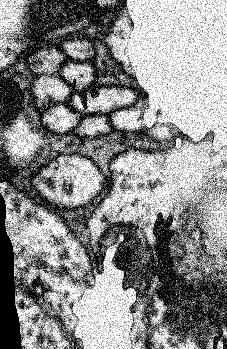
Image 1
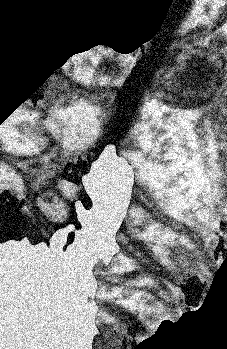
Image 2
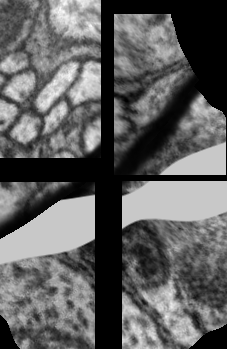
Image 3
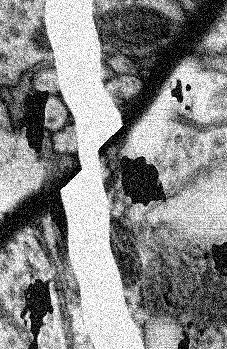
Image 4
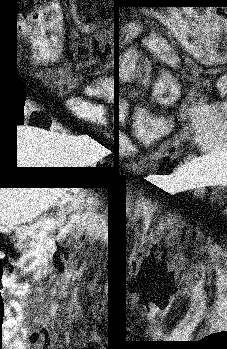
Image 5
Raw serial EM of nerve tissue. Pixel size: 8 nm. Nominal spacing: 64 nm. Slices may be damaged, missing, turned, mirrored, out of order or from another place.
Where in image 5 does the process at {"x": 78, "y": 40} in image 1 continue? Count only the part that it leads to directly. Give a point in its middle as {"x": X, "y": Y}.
{"x": 126, "y": 35}

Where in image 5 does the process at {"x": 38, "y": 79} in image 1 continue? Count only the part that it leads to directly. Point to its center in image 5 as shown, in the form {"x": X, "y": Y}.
{"x": 165, "y": 91}

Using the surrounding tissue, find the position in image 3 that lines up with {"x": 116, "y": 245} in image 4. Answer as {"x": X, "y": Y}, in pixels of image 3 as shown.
{"x": 132, "y": 241}

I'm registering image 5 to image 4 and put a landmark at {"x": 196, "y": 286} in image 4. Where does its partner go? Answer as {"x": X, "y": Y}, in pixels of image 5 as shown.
{"x": 69, "y": 327}

